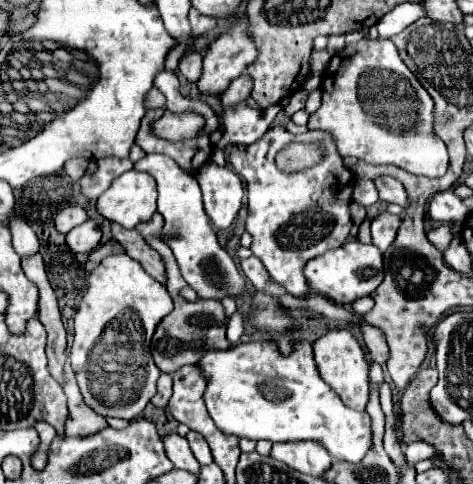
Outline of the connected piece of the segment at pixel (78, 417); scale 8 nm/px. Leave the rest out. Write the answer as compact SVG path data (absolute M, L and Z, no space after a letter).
M66 365L66 385L64 385L64 393L68 397L68 421L66 421L66 433L70 437L88 437L88 435L96 435L96 431L102 431L104 427L108 427L106 419L96 415L84 401L82 395L78 391L74 373L70 369L70 365Z

